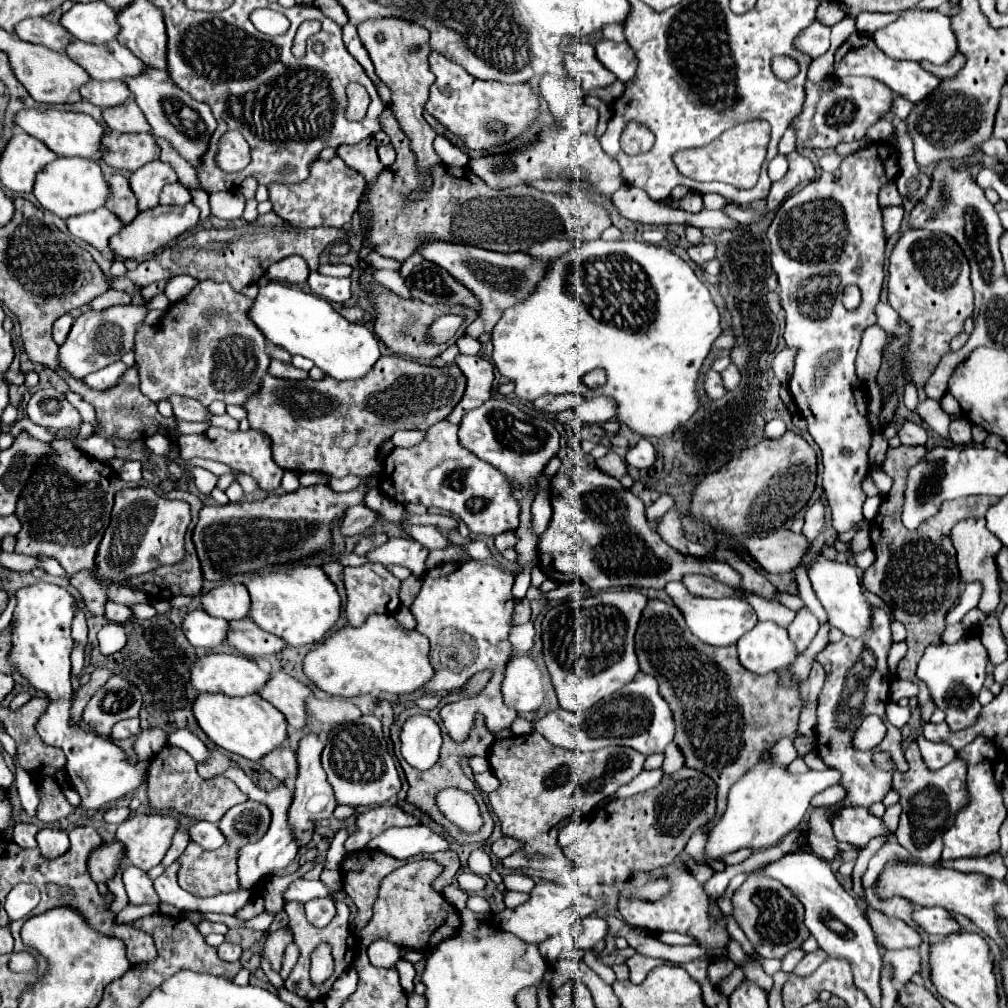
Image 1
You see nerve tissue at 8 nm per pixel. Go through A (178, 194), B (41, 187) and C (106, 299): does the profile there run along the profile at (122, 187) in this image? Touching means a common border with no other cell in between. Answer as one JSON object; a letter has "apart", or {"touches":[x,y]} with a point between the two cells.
{"A":"apart","B":{"touches":[109,194]},"C":"apart"}

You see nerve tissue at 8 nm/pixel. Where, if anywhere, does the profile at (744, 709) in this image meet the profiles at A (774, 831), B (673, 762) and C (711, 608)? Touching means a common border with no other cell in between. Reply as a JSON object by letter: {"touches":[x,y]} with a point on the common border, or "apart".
{"A":{"touches":[740,779]},"B":{"touches":[680,751]},"C":{"touches":[696,635]}}

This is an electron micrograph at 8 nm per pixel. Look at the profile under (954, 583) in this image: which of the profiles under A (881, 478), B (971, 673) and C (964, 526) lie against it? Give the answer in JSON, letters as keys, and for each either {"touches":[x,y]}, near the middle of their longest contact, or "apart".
{"A":{"touches":[890,476]},"B":{"touches":[922,679]},"C":{"touches":[954,547]}}

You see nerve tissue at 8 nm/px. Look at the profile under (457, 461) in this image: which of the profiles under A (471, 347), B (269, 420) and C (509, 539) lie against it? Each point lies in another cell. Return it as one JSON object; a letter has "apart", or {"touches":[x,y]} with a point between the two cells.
{"A":"apart","B":{"touches":[435,423]},"C":{"touches":[503,532]}}

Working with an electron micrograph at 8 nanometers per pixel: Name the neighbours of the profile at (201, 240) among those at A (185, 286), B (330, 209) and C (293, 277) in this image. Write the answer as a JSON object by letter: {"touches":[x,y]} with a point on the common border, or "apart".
{"A":{"touches":[184,274]},"B":{"touches":[305,227]},"C":{"touches":[286,257]}}

